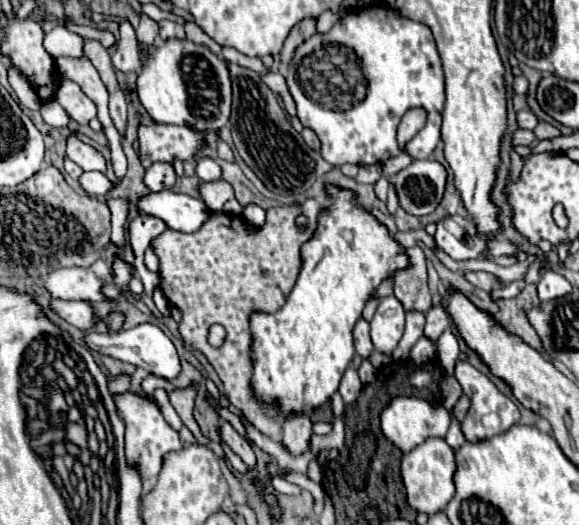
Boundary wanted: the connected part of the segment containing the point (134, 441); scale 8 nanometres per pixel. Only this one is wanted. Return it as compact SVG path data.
M133 392L111 394L111 396L113 396L113 402L117 406L119 418L125 422L125 458L127 458L127 464L137 468L143 484L151 484L155 480L155 476L159 474L163 454L171 452L175 448L181 448L179 432L173 430L165 422L159 406L151 398L141 396L141 394L133 394Z

